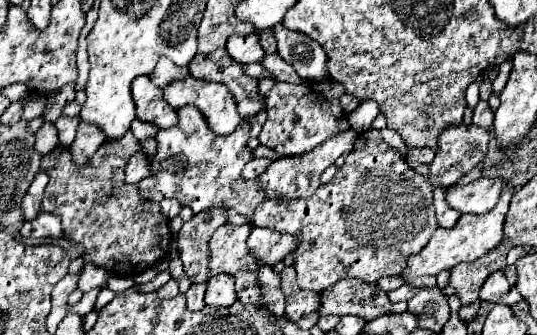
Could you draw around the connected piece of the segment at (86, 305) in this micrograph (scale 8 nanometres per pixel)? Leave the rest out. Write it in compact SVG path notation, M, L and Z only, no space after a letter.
M91 289L91 291L83 293L83 297L81 297L81 301L77 305L67 307L67 313L75 313L75 315L81 315L81 317L87 315L89 311L93 311L93 305L95 305L97 295L99 295L99 289Z

